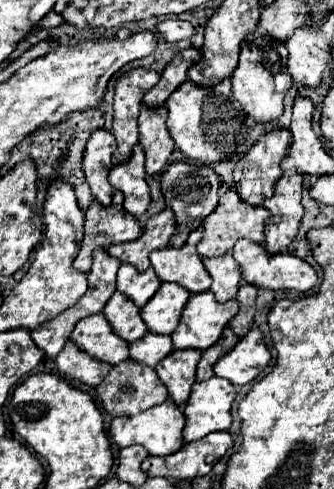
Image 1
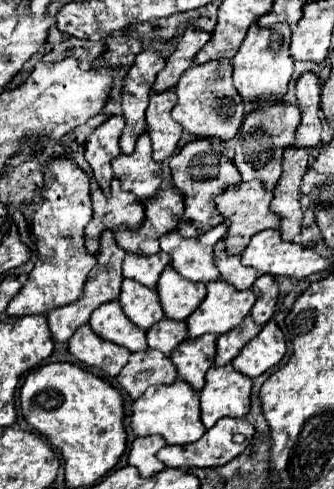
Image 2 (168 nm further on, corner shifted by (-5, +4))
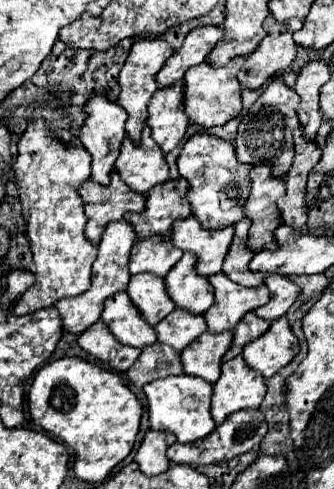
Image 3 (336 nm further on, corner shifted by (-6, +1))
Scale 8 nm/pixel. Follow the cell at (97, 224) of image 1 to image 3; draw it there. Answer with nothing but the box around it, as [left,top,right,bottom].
[79,179,145,243]

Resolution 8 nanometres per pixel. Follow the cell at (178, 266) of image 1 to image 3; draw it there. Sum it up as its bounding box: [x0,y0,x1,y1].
[171,217,233,277]

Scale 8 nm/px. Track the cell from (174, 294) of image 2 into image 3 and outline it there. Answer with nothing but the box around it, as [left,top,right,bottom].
[165,251,213,313]

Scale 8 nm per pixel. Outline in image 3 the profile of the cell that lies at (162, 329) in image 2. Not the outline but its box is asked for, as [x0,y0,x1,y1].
[155,311,207,351]

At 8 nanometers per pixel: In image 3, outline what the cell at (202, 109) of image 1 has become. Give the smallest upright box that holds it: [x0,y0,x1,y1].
[185,57,245,129]

